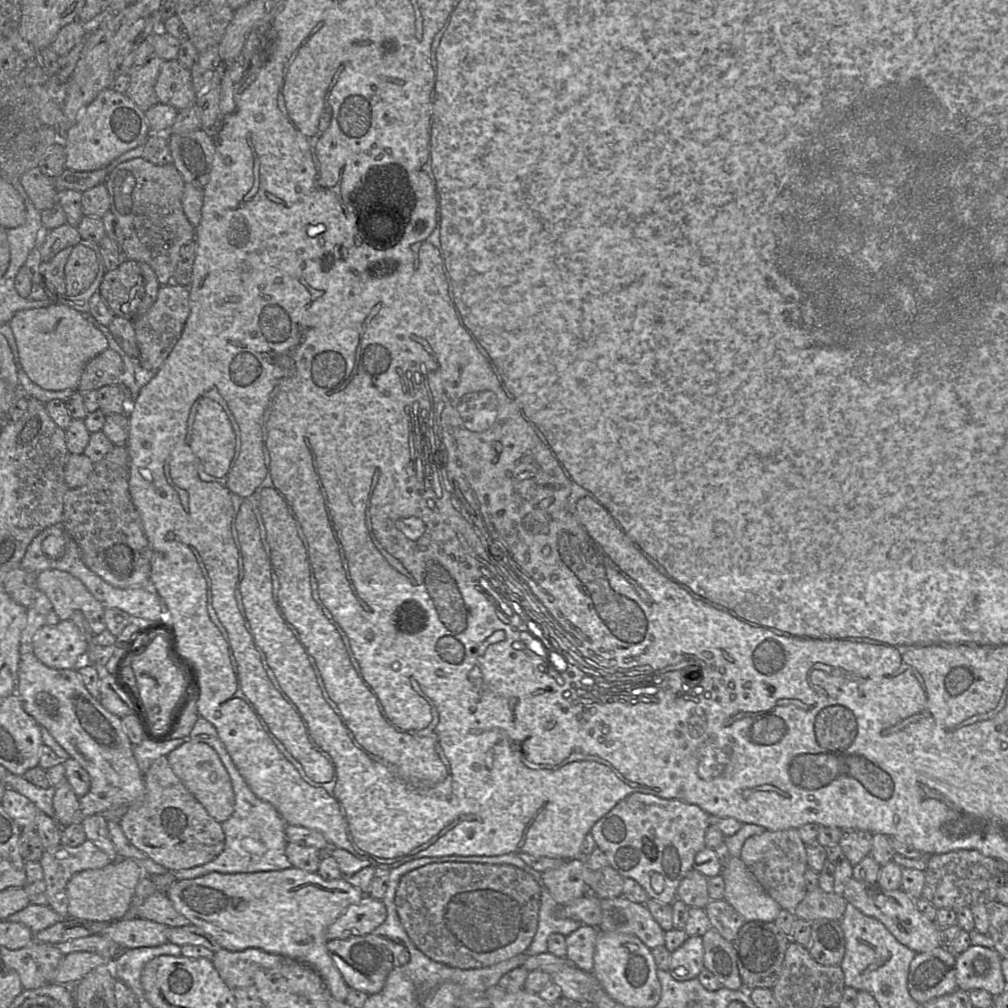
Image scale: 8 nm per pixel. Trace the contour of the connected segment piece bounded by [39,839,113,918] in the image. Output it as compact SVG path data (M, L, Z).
M88 839L76 847L59 844L45 850L39 863L44 874L47 905L68 918L66 885L71 877L83 870L101 869L112 862L105 852Z

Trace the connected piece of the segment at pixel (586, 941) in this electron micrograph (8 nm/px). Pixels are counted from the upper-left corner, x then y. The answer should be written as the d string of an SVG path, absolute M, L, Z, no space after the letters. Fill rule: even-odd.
M581 925L566 937L566 958L577 968L592 973L594 968L594 952L599 929Z

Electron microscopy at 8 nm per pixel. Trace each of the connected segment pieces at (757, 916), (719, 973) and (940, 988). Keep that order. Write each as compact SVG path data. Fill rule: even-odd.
M737 857L730 858L720 875L725 883L724 900L746 921L773 922L782 907L769 896Z
M710 928L702 936L702 941L704 968L710 971L723 987L731 990L740 990L743 984L739 975L736 953L732 943L724 939L714 928Z
M945 947L917 953L910 964L908 989L919 1004L954 992L957 989L956 954Z

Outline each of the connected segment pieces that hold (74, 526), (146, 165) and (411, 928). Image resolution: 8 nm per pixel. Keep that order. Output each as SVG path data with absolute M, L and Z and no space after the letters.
M114 445L100 461L94 463L86 484L67 491L61 521L65 533L78 545L85 565L118 588L148 586L152 563L152 549L129 492L129 473L130 458L127 445Z
M138 157L117 165L104 184L109 193L110 211L117 218L123 233L121 251L125 258L148 264L161 286L172 283L182 247L195 239L195 227L187 219L182 207L185 185L182 175L173 163L160 166Z
M442 862L405 874L396 890L395 906L406 934L419 951L435 962L469 970L490 967L526 953L538 928L540 898L539 884L513 865Z

